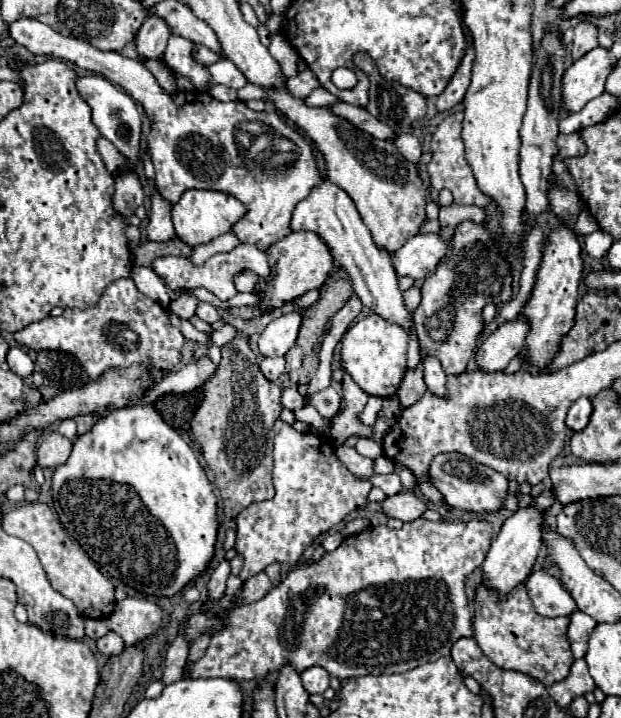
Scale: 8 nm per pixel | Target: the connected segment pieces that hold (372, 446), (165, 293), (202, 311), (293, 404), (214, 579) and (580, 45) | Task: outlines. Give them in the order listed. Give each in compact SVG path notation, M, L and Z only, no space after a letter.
M359 438L357 444L355 444L355 450L361 454L361 456L367 456L367 458L377 458L383 454L381 450L381 444L375 442L375 440L365 440L365 438Z
M133 270L131 278L135 282L135 286L149 298L153 298L155 302L167 306L171 302L169 290L165 286L165 282L153 272L153 270Z
M199 302L195 314L197 314L201 320L209 322L209 324L215 324L215 322L219 320L219 312L217 312L217 308L211 306L211 304L207 304L207 302Z
M285 388L281 394L281 406L295 410L295 408L303 408L305 402L303 402L303 396L297 392L297 388Z
M223 560L211 574L209 582L207 582L207 588L209 588L209 598L221 598L223 592L225 592L225 582L231 574L231 564L229 560Z
M583 20L575 26L575 40L571 44L571 56L575 60L579 60L583 54L587 54L589 50L597 48L599 42L597 42L597 26Z

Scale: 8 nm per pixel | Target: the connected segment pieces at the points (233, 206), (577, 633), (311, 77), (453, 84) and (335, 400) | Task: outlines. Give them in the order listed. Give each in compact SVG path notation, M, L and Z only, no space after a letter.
M187 190L181 200L171 208L171 220L177 238L191 247L207 244L217 236L227 234L243 214L245 206L237 198L213 190Z
M575 612L569 616L569 626L567 626L567 640L571 642L571 652L573 658L583 658L587 652L587 636L595 628L595 620L583 612Z
M305 68L299 76L293 76L293 78L285 80L285 90L289 90L291 96L295 96L295 98L305 98L317 86L319 86L319 80L315 78L315 74L309 68Z
M469 46L461 66L457 68L455 76L451 78L451 82L447 84L447 88L443 90L443 94L437 96L437 110L439 112L445 112L445 110L451 110L455 104L459 104L467 92L467 86L469 86L469 80L471 80L471 66L473 66L473 58L475 58L475 52L473 48Z
M331 386L325 388L325 390L321 390L321 392L317 392L315 396L311 396L311 404L327 420L331 420L339 412L339 402L341 402L341 396Z

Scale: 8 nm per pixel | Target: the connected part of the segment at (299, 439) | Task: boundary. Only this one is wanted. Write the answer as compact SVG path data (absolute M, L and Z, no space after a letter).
M275 422L275 466L273 486L275 496L265 502L247 506L237 516L237 552L243 554L245 564L239 578L247 580L263 572L269 564L297 564L301 554L321 536L339 524L351 510L367 504L371 486L379 486L387 496L403 490L399 474L371 476L369 480L357 480L335 456L329 438L315 436L311 432L295 432L289 424Z

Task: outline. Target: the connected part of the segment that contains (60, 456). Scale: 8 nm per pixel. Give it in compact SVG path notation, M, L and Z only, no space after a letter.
M51 430L43 436L37 448L37 464L43 468L57 468L61 466L71 454L73 442L61 436L57 430Z

